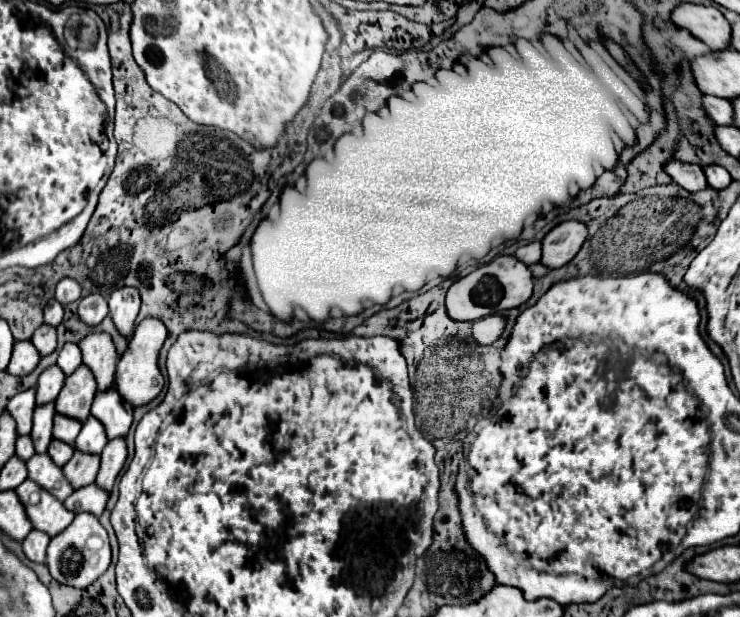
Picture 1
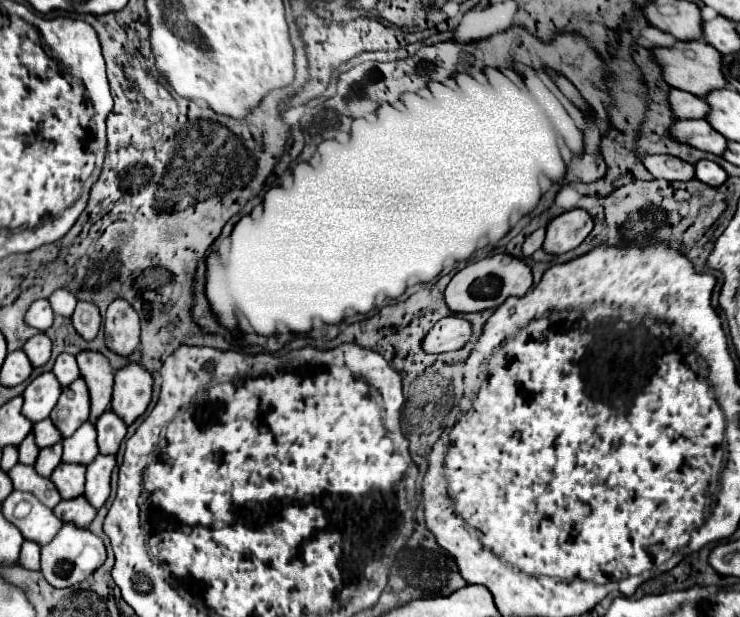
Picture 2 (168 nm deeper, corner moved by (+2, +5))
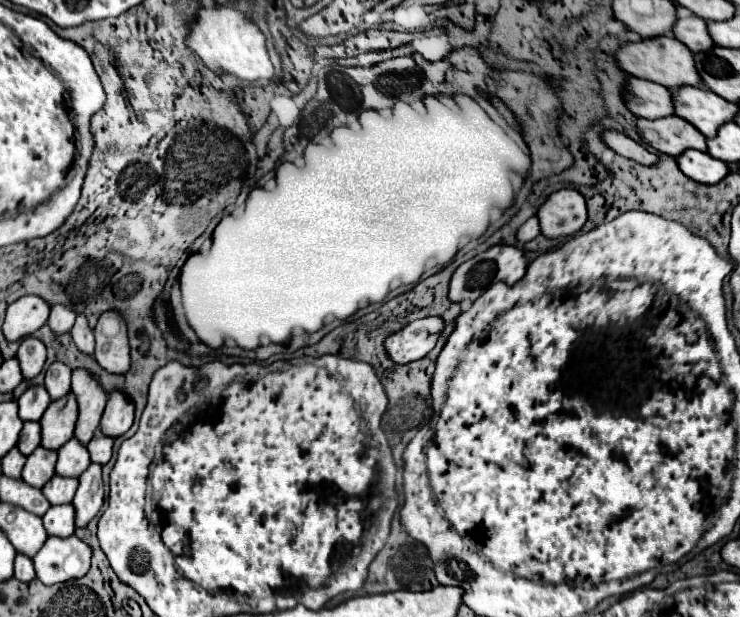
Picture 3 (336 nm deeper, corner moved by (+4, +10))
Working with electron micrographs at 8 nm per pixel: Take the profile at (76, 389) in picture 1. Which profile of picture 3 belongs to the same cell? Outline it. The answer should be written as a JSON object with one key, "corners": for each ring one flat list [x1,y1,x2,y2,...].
{"corners":[[72,392,70,396,54,404,58,404,58,412,50,412,48,408,40,420,42,426,40,446,46,450,58,450,60,446,64,446,74,436,74,424,78,418,78,404]]}

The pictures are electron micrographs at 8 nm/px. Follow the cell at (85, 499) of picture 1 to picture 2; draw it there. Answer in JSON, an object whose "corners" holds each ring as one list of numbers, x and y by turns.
{"corners":[[84,495,80,497,74,497,74,499,68,499,68,501,60,501,56,507,54,507,54,513,56,517,60,517,64,523,72,521,80,527,88,527,92,523,92,519,96,517,96,509,92,505,88,505,88,499]]}

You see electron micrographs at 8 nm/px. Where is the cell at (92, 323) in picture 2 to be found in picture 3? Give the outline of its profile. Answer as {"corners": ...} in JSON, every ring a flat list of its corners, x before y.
{"corners":[[76,316,76,324,74,324,70,334,72,334,72,340,82,354,86,354,86,356,94,354,94,334,88,328,84,316]]}

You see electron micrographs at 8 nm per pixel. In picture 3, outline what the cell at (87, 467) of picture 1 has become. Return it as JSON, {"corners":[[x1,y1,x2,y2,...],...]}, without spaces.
{"corners":[[54,476,44,488,42,494,46,496,46,500,52,506,60,506,60,504,70,504,74,498,74,492,78,488,78,480,66,480,60,476]]}

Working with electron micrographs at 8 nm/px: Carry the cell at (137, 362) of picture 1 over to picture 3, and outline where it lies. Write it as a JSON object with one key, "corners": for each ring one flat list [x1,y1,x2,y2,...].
{"corners":[[112,392,100,422,100,432,104,436,118,438,130,430,132,422,134,422,134,404,130,404,130,400,120,392]]}

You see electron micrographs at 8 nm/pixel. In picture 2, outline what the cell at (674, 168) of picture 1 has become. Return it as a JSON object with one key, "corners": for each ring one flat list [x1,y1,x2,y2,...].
{"corners":[[646,155,642,159,644,167,656,177,666,181,692,181,696,177,694,165,682,161,674,155]]}

